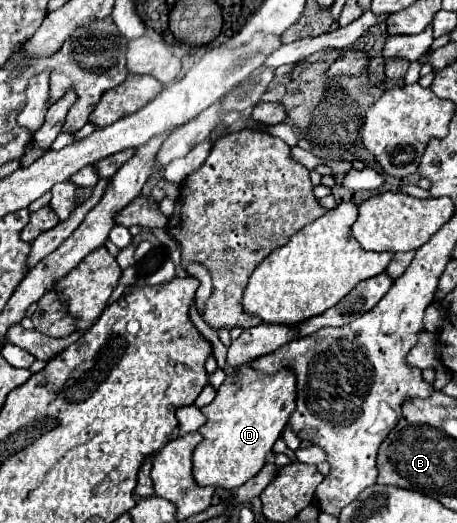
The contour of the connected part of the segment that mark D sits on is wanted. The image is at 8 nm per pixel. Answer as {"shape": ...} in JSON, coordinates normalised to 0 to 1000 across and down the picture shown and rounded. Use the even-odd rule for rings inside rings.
{"shape":[[[549,692],[519,700],[479,738],[470,765],[440,780],[453,807],[435,818],[444,845],[422,864],[427,922],[514,937],[554,914],[580,891],[584,868],[628,815],[641,780],[650,780],[650,719],[637,704],[580,719]]]}

